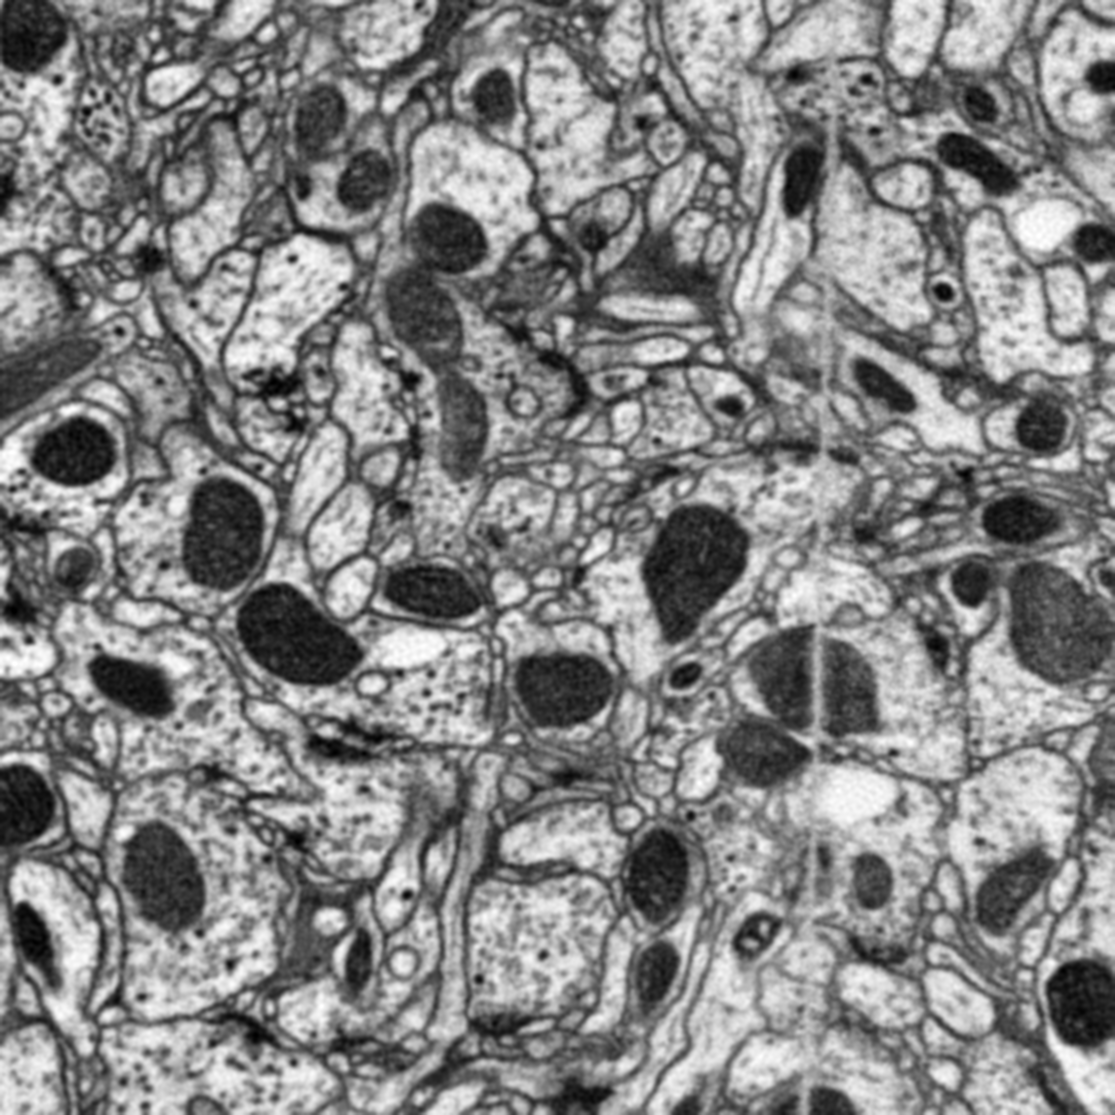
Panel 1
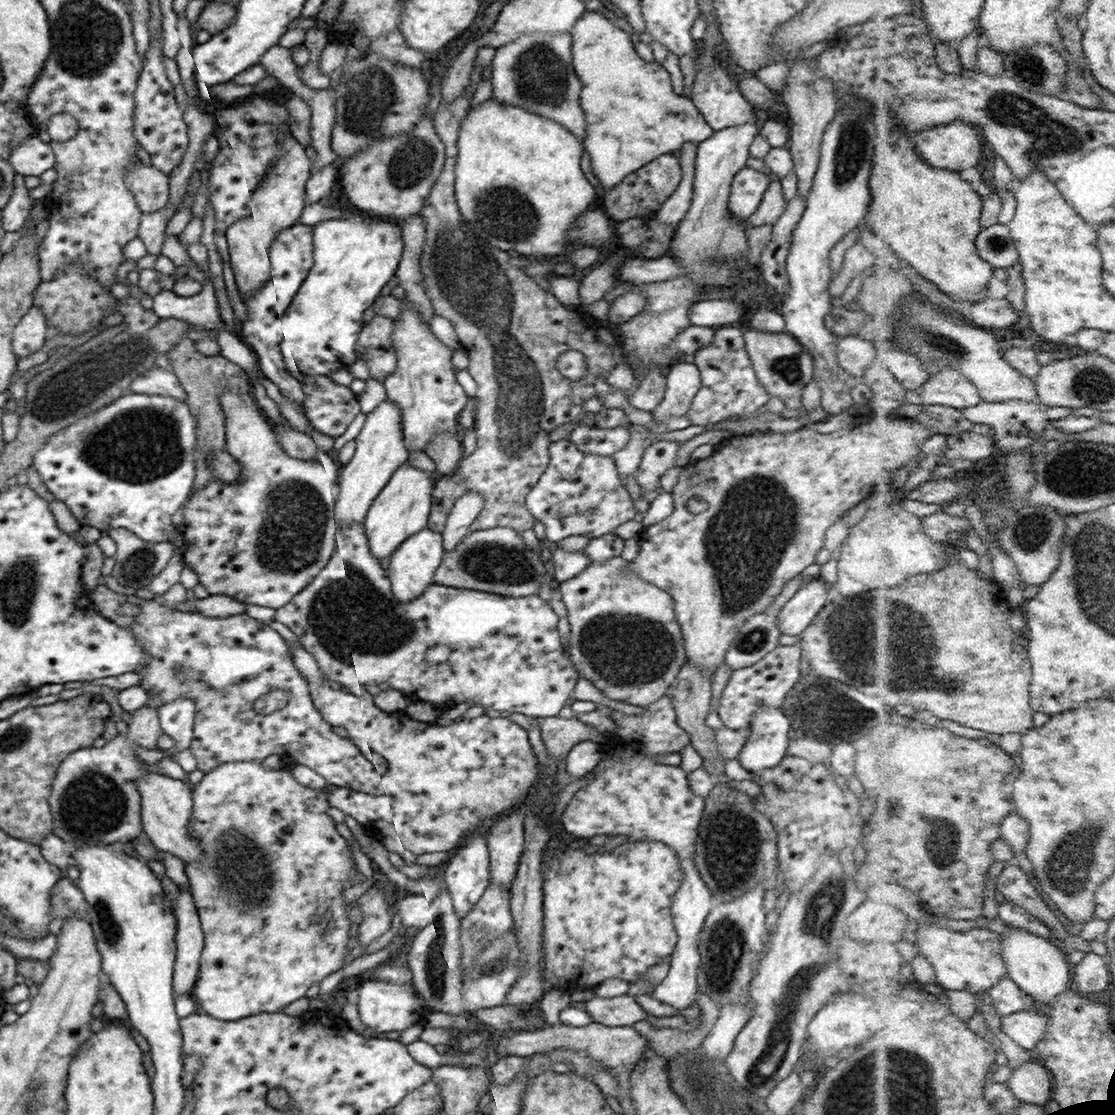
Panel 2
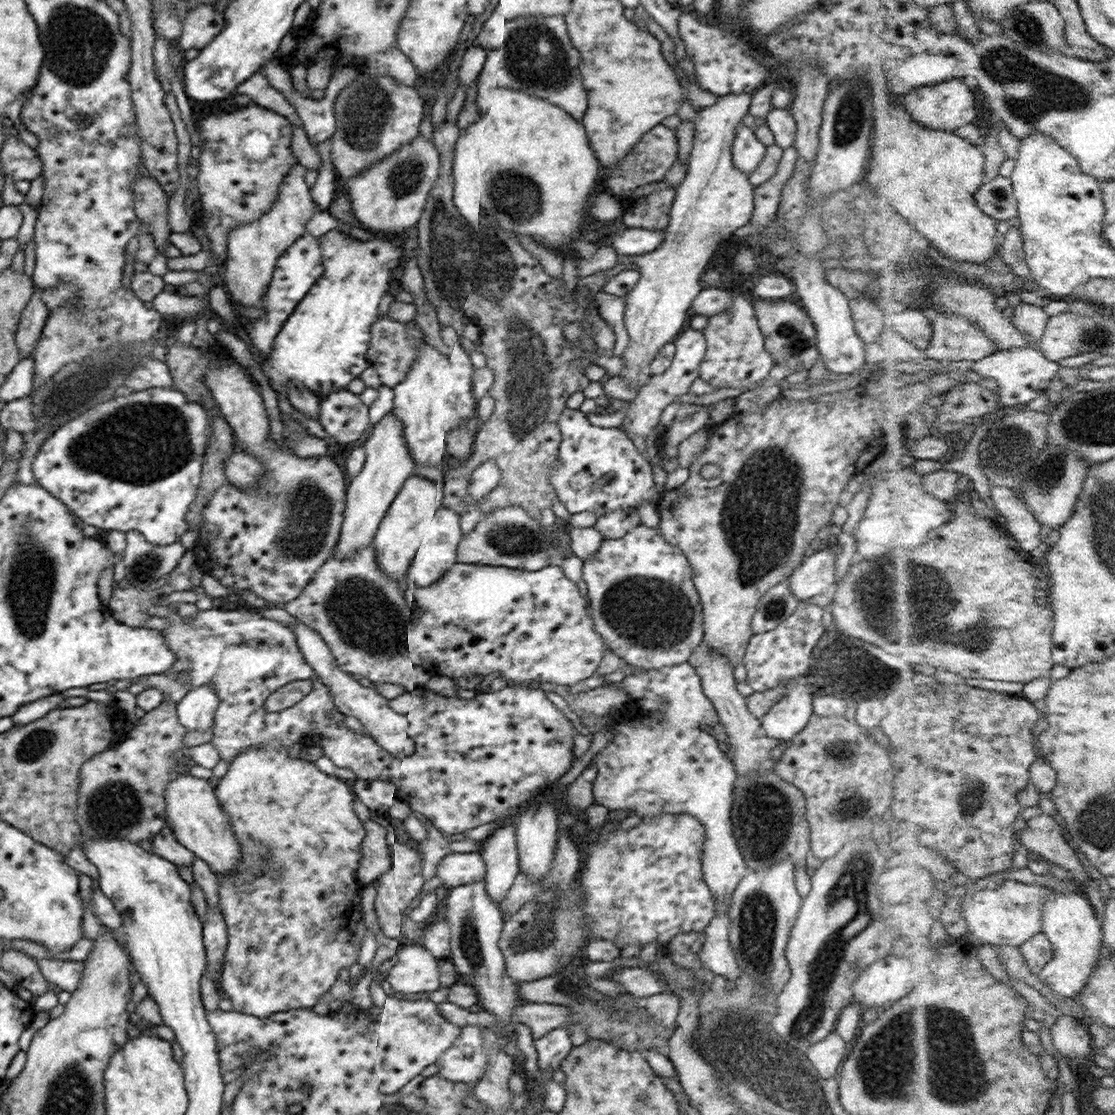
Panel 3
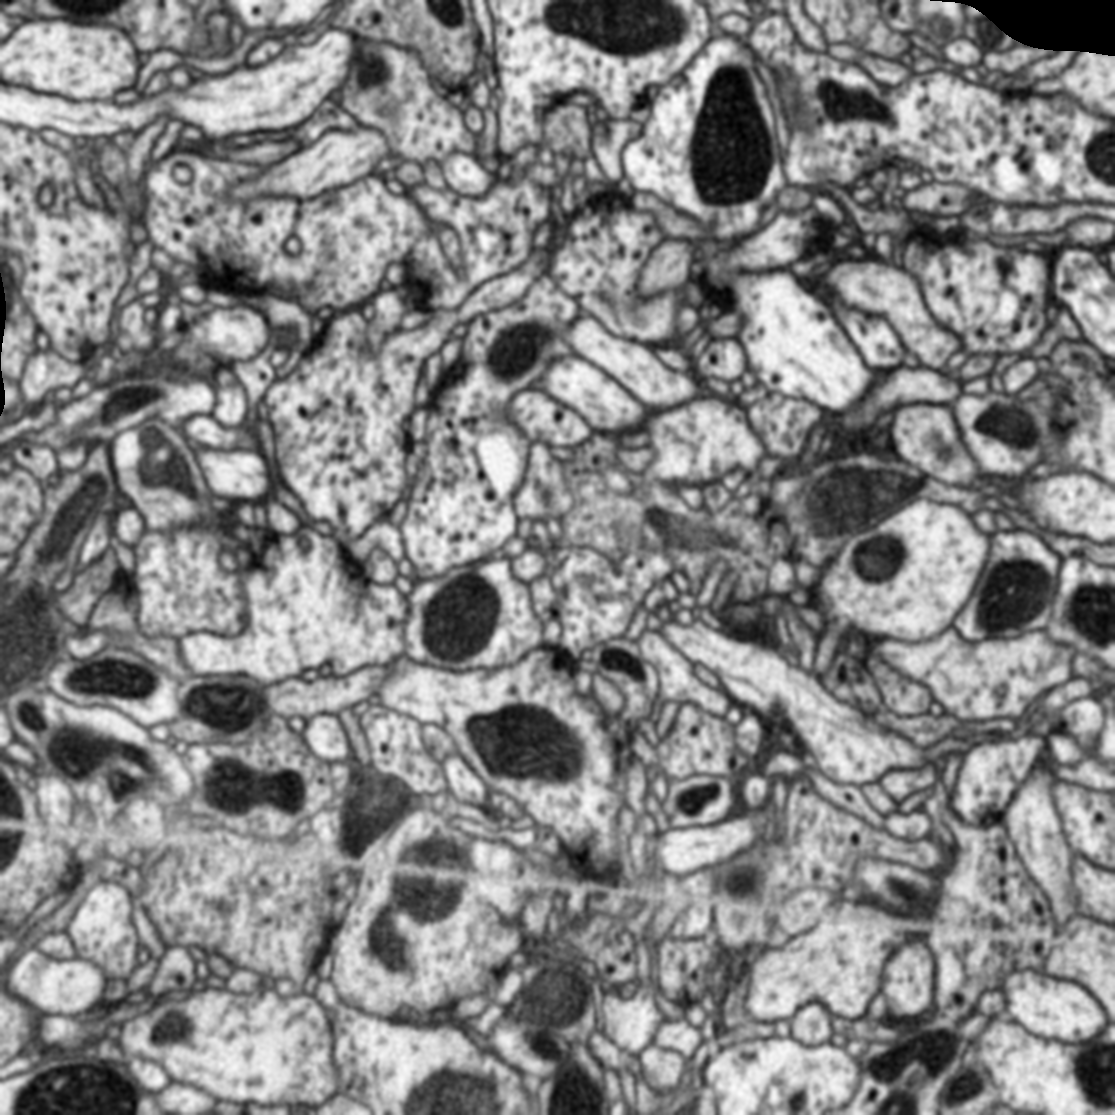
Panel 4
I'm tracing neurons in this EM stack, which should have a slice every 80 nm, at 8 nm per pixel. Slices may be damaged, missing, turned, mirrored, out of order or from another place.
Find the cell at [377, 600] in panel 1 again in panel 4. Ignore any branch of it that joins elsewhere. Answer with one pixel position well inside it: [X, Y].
[544, 495]

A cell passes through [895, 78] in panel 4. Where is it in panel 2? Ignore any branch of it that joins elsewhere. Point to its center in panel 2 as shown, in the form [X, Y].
[30, 336]

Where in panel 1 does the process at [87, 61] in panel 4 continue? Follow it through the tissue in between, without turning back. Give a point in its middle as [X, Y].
[23, 1104]

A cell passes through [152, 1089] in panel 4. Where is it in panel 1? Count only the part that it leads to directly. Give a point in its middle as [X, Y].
[1035, 943]

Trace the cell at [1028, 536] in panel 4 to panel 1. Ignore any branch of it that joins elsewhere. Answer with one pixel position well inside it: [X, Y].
[487, 90]

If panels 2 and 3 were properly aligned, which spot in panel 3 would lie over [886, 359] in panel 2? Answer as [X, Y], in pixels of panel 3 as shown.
[894, 317]

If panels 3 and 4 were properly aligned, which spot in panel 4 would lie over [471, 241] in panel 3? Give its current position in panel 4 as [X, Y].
[875, 508]

